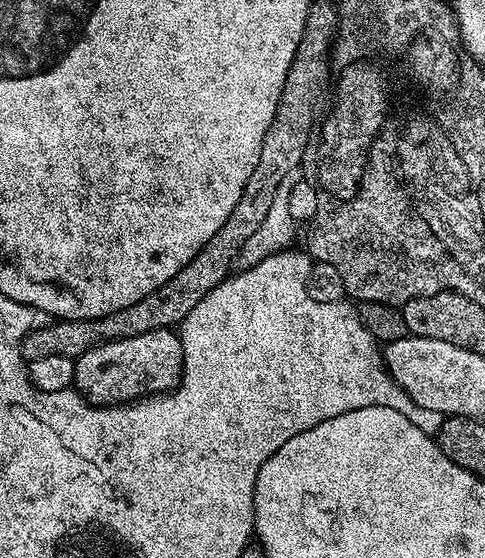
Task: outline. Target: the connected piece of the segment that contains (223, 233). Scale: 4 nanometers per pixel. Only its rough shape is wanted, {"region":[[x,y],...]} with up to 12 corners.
{"region":[[266,129],[234,213],[142,301],[24,332],[25,360],[167,331],[233,274],[314,132]]}

